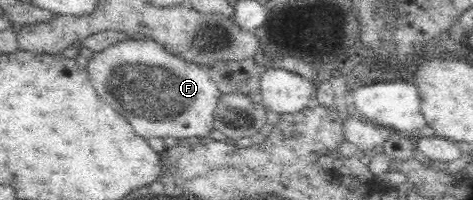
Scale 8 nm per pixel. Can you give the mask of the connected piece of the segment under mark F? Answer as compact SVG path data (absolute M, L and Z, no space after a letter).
M132 39L111 44L103 51L94 53L89 59L86 70L96 92L113 109L129 119L135 133L141 137L202 138L214 130L215 110L222 96L218 85L211 79L207 66L187 62L165 50L153 39Z

